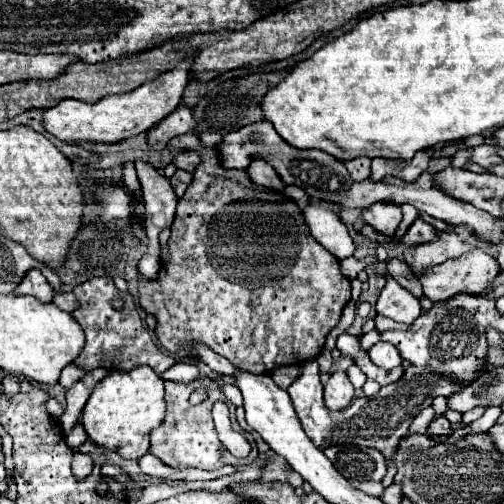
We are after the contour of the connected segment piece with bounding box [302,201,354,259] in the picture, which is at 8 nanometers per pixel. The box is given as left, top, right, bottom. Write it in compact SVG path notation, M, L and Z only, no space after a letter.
M310 201L302 213L312 237L320 245L324 245L334 257L346 259L354 253L354 241L346 225L322 201Z

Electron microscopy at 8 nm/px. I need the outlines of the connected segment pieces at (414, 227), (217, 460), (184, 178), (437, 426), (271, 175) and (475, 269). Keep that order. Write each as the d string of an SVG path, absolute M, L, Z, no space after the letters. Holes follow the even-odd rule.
M416 217L416 221L410 225L410 229L402 235L400 243L408 245L408 247L416 247L416 245L422 245L424 241L436 241L436 237L438 237L436 227L426 223L422 217Z
M198 379L192 385L164 381L164 385L166 385L166 419L158 429L150 433L150 453L152 455L156 455L160 461L164 461L170 467L180 467L180 469L198 467L198 469L208 469L208 471L220 469L222 465L246 465L252 461L252 459L236 459L216 437L216 429L212 423L212 407L218 399L222 401L224 397L220 389L214 385L214 381L206 379L206 383L202 383L202 379ZM202 385L208 385L208 399L192 407L188 403L188 397Z
M178 169L178 171L172 175L172 179L170 179L170 183L172 183L172 187L174 187L174 191L176 191L178 197L184 195L186 187L190 185L190 181L192 181L192 175L190 175L188 171L180 171L180 169Z
M444 415L442 417L436 417L428 425L428 433L430 435L448 435L450 433L450 421Z
M260 159L260 161L252 161L252 165L248 167L248 175L254 183L280 191L284 187L284 181L280 179L280 175L276 173L276 169L272 169L272 165L268 165L268 161Z
M472 249L472 253L464 253L460 257L448 259L442 265L436 265L434 269L430 269L428 273L420 273L420 275L412 275L416 281L420 281L424 295L430 297L430 301L446 301L456 293L476 293L476 295L484 295L488 289L488 283L498 275L498 265L496 259L490 253L484 253L484 249Z

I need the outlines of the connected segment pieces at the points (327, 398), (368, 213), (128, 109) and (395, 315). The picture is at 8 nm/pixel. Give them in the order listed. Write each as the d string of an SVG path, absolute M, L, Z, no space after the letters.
M334 371L324 385L324 403L332 411L346 409L354 399L354 387L346 375L346 371Z
M382 201L382 203L370 205L368 209L364 209L362 219L368 225L372 225L376 231L380 231L384 235L394 235L396 227L402 221L402 211L400 211L400 205Z
M186 55L184 61L176 65L176 69L158 75L154 81L148 81L134 91L122 95L102 97L98 103L84 103L78 99L64 99L56 107L44 111L44 127L58 137L60 141L100 141L100 143L116 143L120 139L138 135L142 131L152 129L158 121L170 115L182 101L182 93L190 81L194 55Z
M388 277L388 283L376 301L376 311L398 323L412 325L414 319L422 313L422 307L420 301L408 289L404 289L398 281Z

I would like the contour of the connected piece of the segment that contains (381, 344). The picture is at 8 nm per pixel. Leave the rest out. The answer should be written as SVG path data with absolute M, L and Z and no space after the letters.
M378 341L370 351L368 355L372 357L372 361L382 367L382 369L394 369L398 365L402 365L402 357L398 353L398 349L392 345L392 343L386 343L386 341Z

